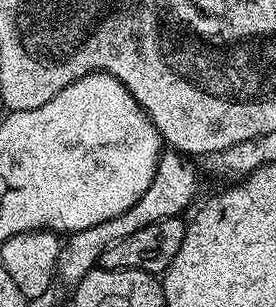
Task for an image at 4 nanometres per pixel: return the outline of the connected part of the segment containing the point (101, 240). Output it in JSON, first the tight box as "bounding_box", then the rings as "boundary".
{"bounding_box":[57,152,196,288],"boundary":[[[179,152],[161,153],[154,180],[150,188],[142,192],[142,200],[138,200],[138,204],[126,208],[126,212],[122,212],[122,216],[114,220],[102,220],[102,224],[94,224],[94,228],[82,228],[82,232],[67,235],[58,252],[57,279],[61,283],[64,281],[68,288],[76,287],[99,263],[102,252],[106,252],[110,244],[118,244],[118,240],[138,232],[138,228],[146,228],[146,224],[151,222],[183,215],[183,210],[196,198],[196,170],[188,162],[191,161]]]}

